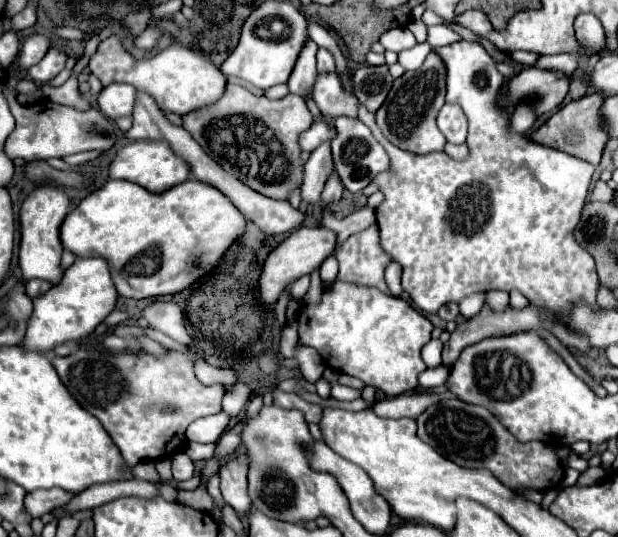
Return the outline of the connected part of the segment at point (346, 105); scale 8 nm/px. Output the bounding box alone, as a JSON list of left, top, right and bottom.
[311,72,359,118]

